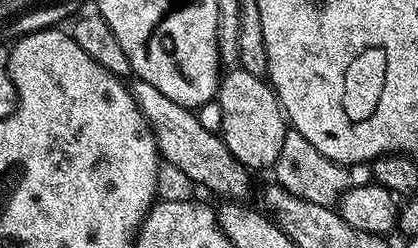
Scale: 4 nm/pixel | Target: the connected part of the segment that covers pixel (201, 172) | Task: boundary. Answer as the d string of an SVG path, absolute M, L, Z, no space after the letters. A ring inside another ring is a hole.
M136 78L130 84L133 98L138 102L146 122L152 127L156 145L164 164L173 164L190 178L193 185L210 188L220 198L231 198L240 202L248 192L249 169L239 164L230 154L228 147L217 133L202 130L202 122L198 122L195 111L186 106L178 106L178 102L170 102L166 94L158 94L158 89L150 86L150 82Z

